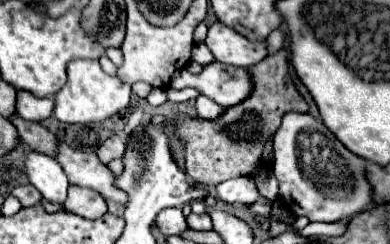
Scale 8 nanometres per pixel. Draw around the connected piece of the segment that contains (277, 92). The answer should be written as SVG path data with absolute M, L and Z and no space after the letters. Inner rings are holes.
M282 47L274 55L268 55L248 71L254 75L254 93L248 101L226 109L216 121L178 117L176 131L186 141L186 173L202 185L218 185L222 181L252 175L262 165L262 147L268 137L280 127L280 119L286 111L308 111L308 103L296 91L288 77L290 49Z

